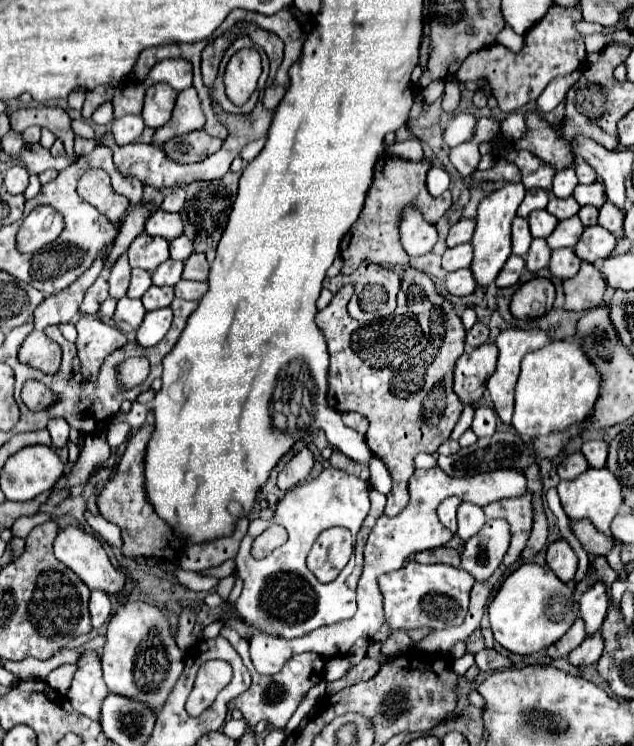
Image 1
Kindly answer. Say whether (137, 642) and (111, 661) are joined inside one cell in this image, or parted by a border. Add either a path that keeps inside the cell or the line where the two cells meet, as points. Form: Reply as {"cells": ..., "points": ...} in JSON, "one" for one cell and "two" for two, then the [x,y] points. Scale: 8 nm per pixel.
{"cells":"one","points":[[124,654]]}

